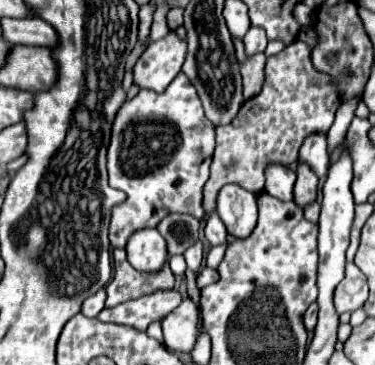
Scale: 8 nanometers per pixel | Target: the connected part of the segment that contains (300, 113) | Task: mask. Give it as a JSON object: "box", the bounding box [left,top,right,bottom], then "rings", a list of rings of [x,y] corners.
{"box":[203,40,341,212],"rings":[[[297,40],[297,42],[289,44],[285,50],[281,50],[279,54],[267,58],[263,90],[257,96],[253,96],[251,100],[245,100],[241,104],[239,114],[233,118],[231,124],[217,126],[217,146],[215,146],[215,154],[213,154],[213,162],[211,162],[211,176],[203,188],[205,212],[215,210],[217,194],[225,184],[245,186],[245,190],[249,190],[253,194],[261,192],[263,182],[265,182],[265,176],[263,176],[265,166],[271,162],[281,162],[285,166],[289,166],[291,162],[297,162],[299,148],[303,146],[305,138],[311,134],[317,134],[317,132],[325,134],[331,128],[339,106],[341,106],[341,94],[339,94],[337,86],[333,86],[333,78],[315,70],[315,66],[311,64],[309,46],[305,42]]]}

